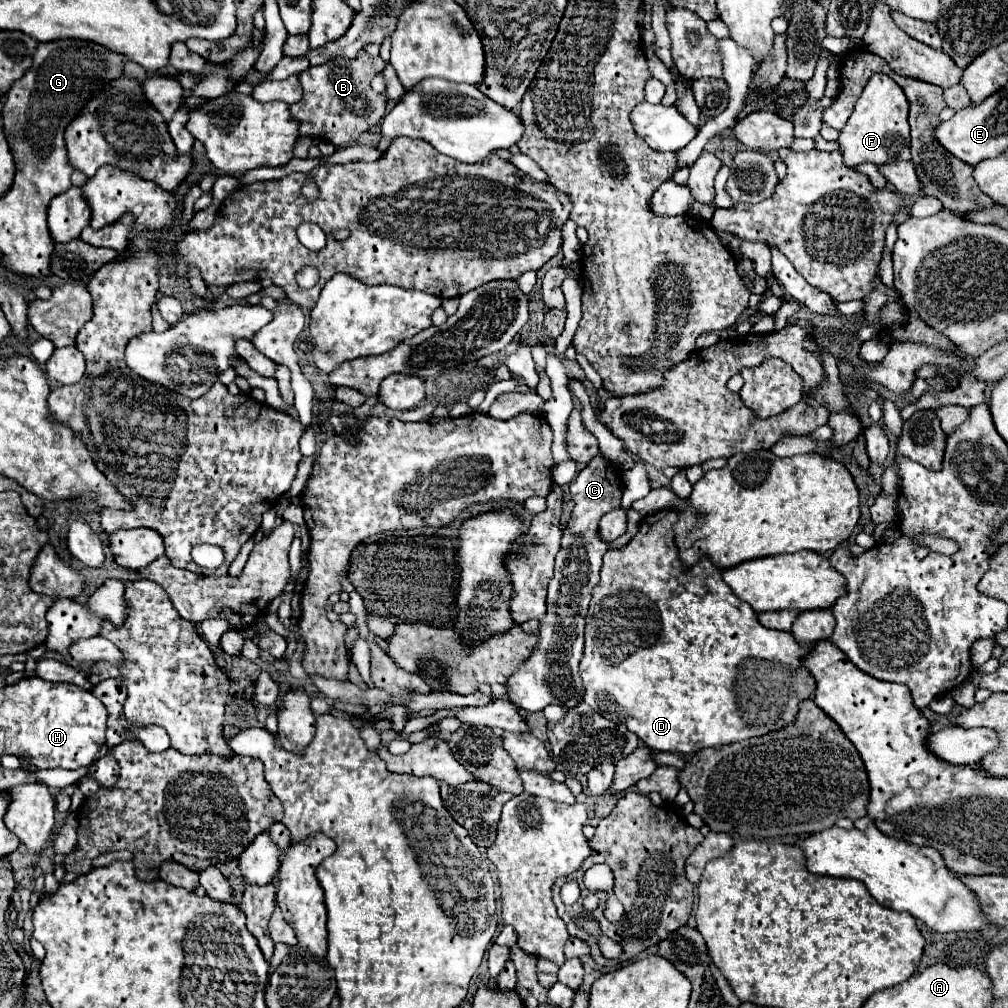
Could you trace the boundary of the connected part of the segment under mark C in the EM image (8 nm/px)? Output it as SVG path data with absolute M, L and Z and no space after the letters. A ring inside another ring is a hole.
M600 454L580 470L570 484L570 498L576 502L572 516L562 532L562 546L556 554L554 576L548 584L546 616L540 620L540 634L534 652L510 674L506 682L508 700L526 712L540 712L548 704L558 704L564 708L574 708L582 702L584 686L578 670L578 662L584 650L584 616L588 612L592 588L598 584L598 572L602 566L602 556L608 544L598 538L598 522L604 514L620 508L622 500L622 480L620 470Z

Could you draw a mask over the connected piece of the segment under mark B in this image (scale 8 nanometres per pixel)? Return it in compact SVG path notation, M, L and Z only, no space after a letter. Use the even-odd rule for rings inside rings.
M368 52L358 54L358 58L336 58L322 66L312 66L304 70L298 78L304 88L304 98L290 106L290 112L300 120L302 136L316 136L320 140L332 142L334 146L352 144L362 132L374 128L386 114L388 98L376 94L370 88L376 72L384 70L386 62L380 56L370 56Z

